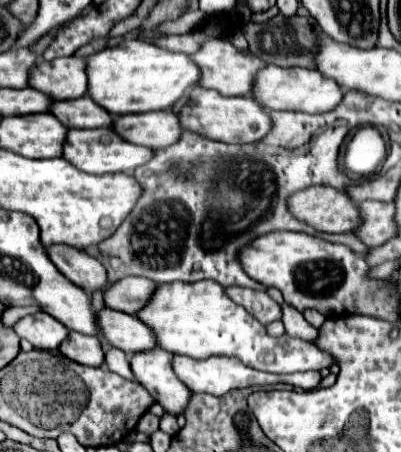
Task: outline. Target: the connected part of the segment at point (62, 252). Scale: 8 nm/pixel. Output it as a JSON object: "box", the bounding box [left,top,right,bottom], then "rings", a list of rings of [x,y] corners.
{"box":[46,244,108,292],"rings":[[[52,244],[46,248],[46,252],[48,258],[54,262],[54,266],[82,290],[92,292],[92,290],[104,290],[108,286],[104,266],[94,256],[86,254],[86,250]]]}

